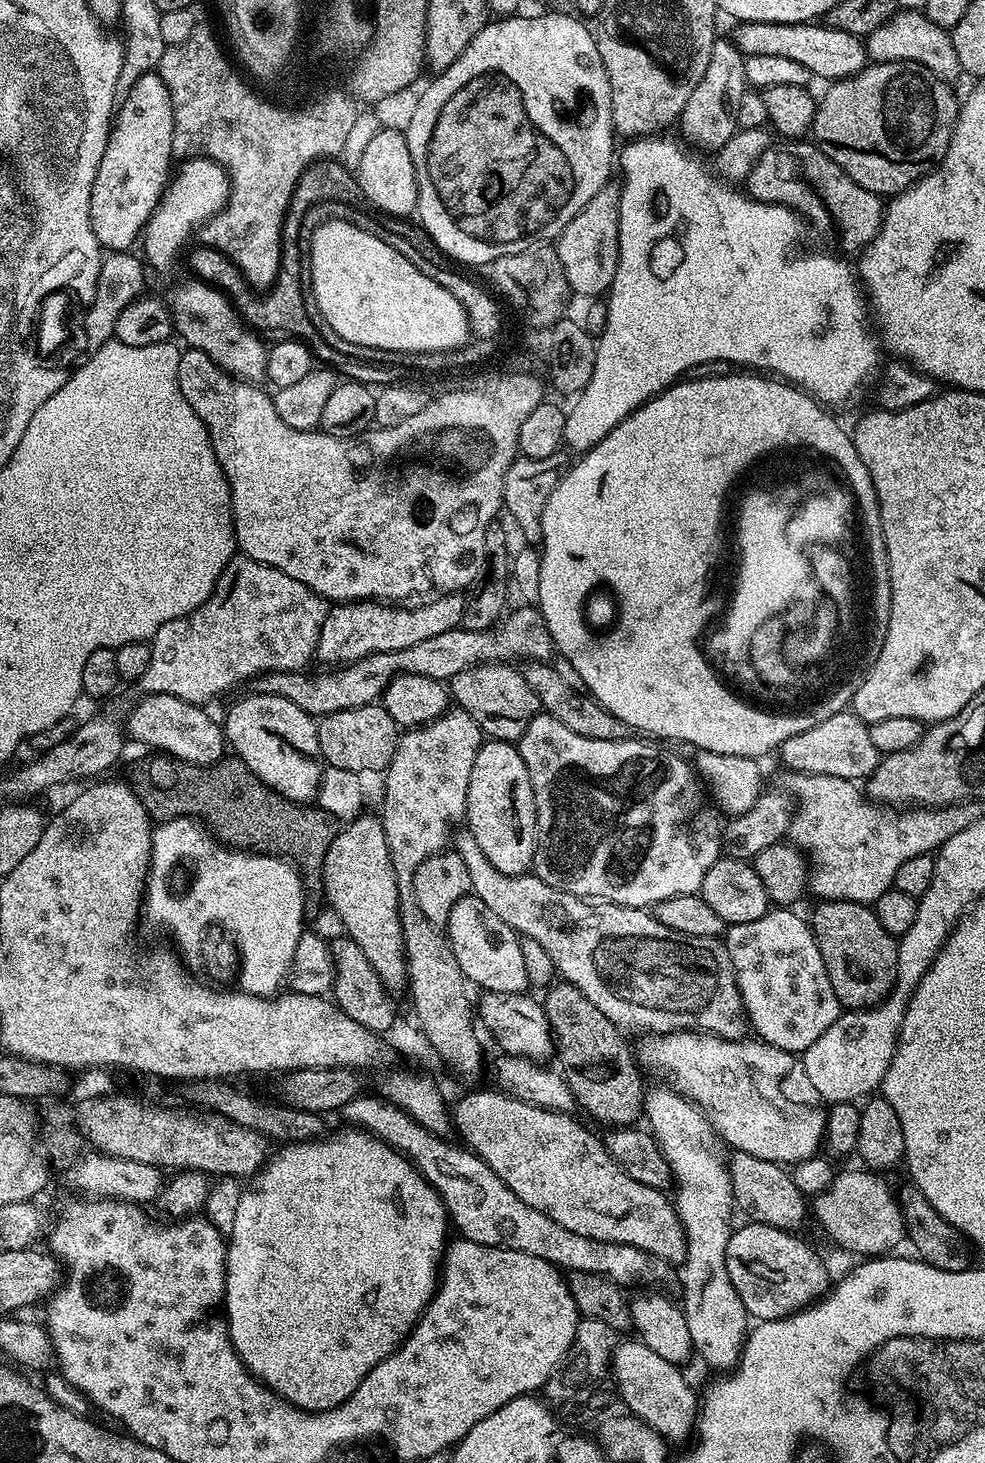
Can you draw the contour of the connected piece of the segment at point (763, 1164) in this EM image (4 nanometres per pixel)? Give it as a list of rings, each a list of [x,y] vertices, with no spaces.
[[[733,1151],[730,1156],[730,1171],[732,1174],[732,1199],[735,1207],[745,1212],[749,1221],[757,1224],[769,1224],[785,1230],[800,1230],[804,1224],[804,1215],[809,1215],[810,1208],[806,1203],[804,1193],[794,1186],[792,1176],[781,1165],[754,1158],[754,1154]]]

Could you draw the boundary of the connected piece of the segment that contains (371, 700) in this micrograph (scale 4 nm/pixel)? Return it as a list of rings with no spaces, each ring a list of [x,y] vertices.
[[[513,607],[501,619],[495,628],[486,632],[472,632],[463,626],[451,628],[446,634],[438,634],[434,638],[426,638],[426,642],[416,642],[414,646],[406,646],[402,650],[393,652],[375,652],[369,656],[363,656],[360,660],[351,661],[343,666],[337,667],[332,672],[316,672],[311,676],[308,670],[297,670],[295,672],[269,672],[259,677],[259,691],[264,694],[275,694],[294,702],[302,710],[306,710],[309,716],[319,718],[328,716],[338,710],[347,708],[357,708],[367,704],[375,704],[384,695],[385,688],[395,676],[405,672],[406,674],[418,674],[426,678],[434,678],[441,682],[451,681],[452,677],[458,675],[462,670],[466,670],[475,664],[486,664],[489,662],[520,662],[516,660],[528,660],[524,662],[548,662],[554,656],[554,645],[552,635],[544,621],[539,607],[516,608]]]

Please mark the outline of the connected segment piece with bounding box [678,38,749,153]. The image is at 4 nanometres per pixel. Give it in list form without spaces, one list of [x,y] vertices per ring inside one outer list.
[[[717,38],[714,50],[710,54],[710,66],[706,66],[706,74],[702,74],[702,82],[694,86],[694,94],[686,101],[678,121],[678,129],[684,136],[693,140],[693,145],[701,144],[706,151],[715,153],[738,131],[736,115],[738,102],[742,102],[742,94],[749,87],[744,69],[744,57],[736,45],[728,38]]]

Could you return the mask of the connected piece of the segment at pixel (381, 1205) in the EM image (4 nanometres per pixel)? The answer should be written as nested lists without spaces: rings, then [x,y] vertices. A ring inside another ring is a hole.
[[[344,1126],[341,1132],[327,1136],[300,1143],[288,1142],[280,1146],[285,1148],[271,1153],[263,1168],[251,1177],[252,1188],[245,1187],[241,1191],[233,1230],[226,1244],[228,1258],[224,1270],[223,1311],[234,1350],[260,1383],[304,1412],[325,1412],[346,1402],[346,1398],[358,1390],[366,1374],[370,1374],[370,1370],[387,1356],[392,1356],[408,1339],[438,1287],[438,1273],[449,1239],[448,1228],[450,1232],[448,1212],[440,1196],[404,1153],[355,1126]]]

